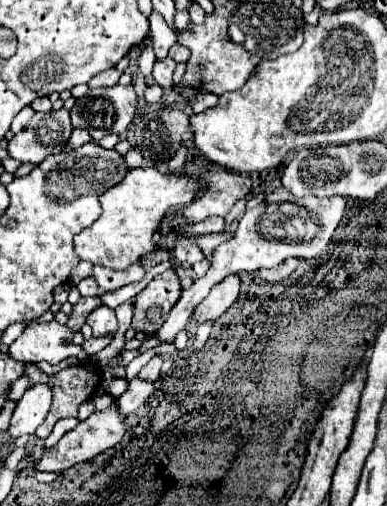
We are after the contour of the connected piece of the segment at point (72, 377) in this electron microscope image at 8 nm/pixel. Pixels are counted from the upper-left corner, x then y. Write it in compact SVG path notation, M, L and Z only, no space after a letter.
M26 363L24 375L30 379L30 385L46 383L46 385L52 387L52 405L50 405L50 411L48 411L44 423L36 431L36 435L40 439L46 439L52 433L52 429L54 429L54 425L56 425L58 419L62 419L62 417L76 417L78 415L78 407L84 401L92 399L92 395L96 393L96 389L102 383L102 369L96 363L80 363L80 365L74 365L74 367L66 367L66 369L62 369L62 371L54 373L54 375L42 373L34 363Z

